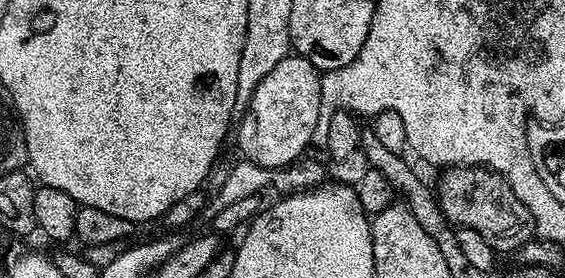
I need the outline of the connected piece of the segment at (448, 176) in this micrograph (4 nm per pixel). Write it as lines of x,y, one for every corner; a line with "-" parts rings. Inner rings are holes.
461,165
443,170
438,185
438,200
441,211
453,226
478,231
482,239
490,243
497,254
504,255
511,249
520,251
533,240
532,216
527,207
514,195
510,183
500,173
486,169
483,165

